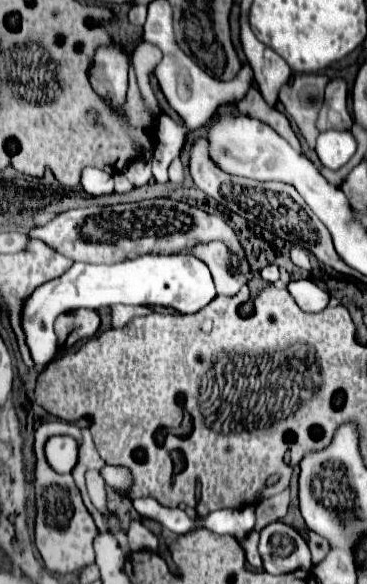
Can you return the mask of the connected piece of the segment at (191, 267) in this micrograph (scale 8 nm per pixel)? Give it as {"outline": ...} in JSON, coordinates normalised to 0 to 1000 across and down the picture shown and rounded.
{"outline":[[[390,437],[390,440],[373,440],[368,447],[335,447],[335,450],[313,450],[313,454],[199,450],[199,457],[177,471],[166,471],[144,481],[128,481],[123,488],[106,488],[68,512],[63,529],[57,529],[57,560],[68,567],[68,587],[84,601],[84,615],[95,622],[95,628],[117,628],[134,618],[144,618],[150,608],[155,608],[155,574],[150,574],[144,553],[166,536],[177,536],[188,529],[210,529],[210,526],[270,529],[270,526],[297,526],[297,522],[313,522],[313,519],[335,519],[335,522],[471,526],[477,533],[515,539],[515,536],[548,533],[580,512],[586,512],[586,488],[580,488],[575,464],[531,437]]]}

